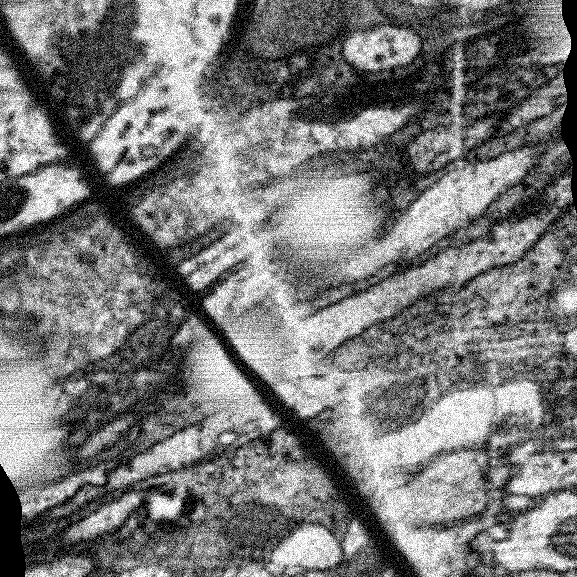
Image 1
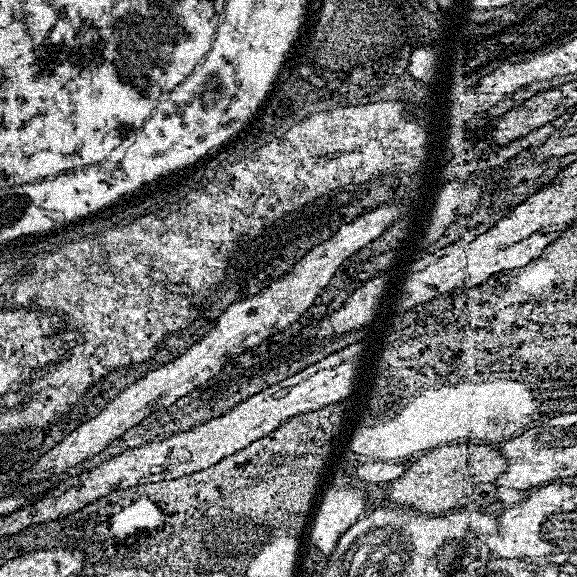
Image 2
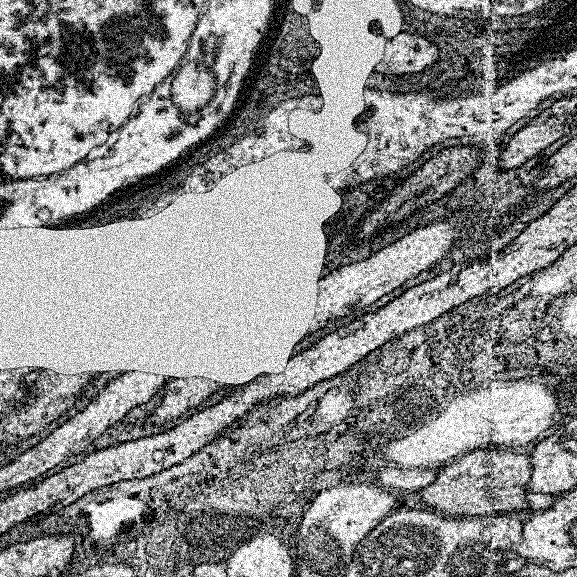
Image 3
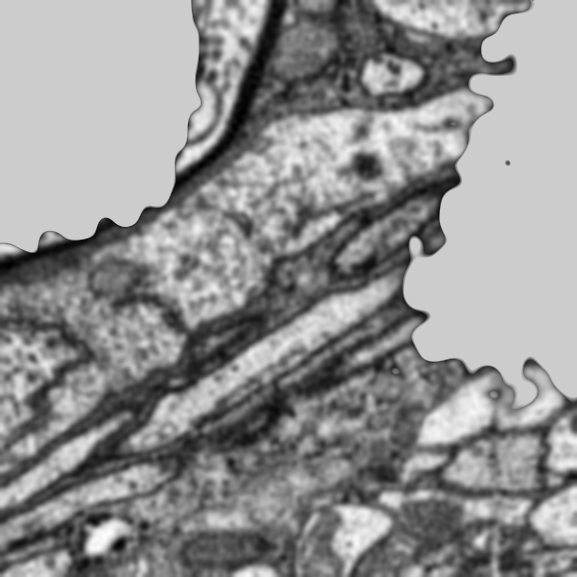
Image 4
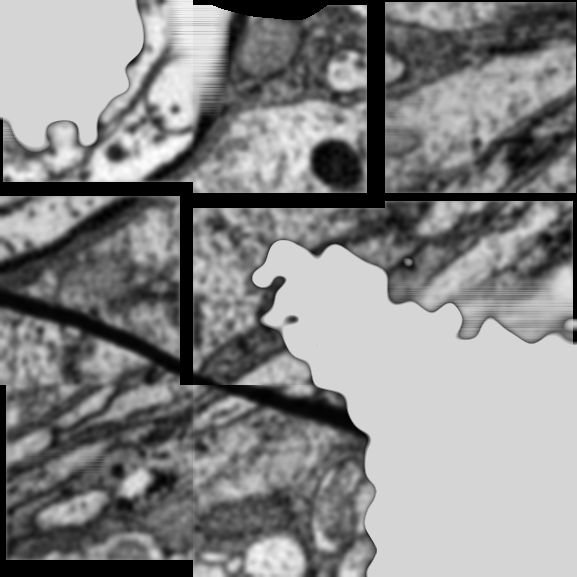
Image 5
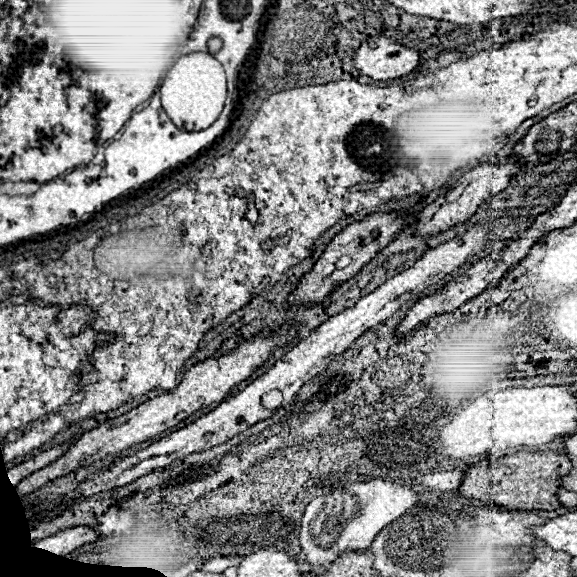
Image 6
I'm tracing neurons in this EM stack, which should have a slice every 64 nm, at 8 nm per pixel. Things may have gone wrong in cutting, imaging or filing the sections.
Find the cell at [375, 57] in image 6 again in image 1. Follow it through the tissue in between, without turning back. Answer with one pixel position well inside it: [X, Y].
[385, 47]

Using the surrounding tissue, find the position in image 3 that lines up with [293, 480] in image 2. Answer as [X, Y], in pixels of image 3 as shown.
[270, 474]

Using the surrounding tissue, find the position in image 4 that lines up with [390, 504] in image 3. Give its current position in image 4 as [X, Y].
[385, 524]

